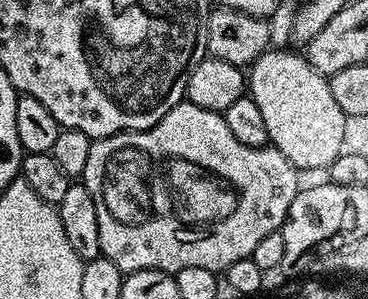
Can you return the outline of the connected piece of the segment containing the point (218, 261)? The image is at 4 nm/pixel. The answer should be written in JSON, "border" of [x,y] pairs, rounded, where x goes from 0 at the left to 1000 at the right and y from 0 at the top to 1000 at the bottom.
{"border":[[[505,331],[473,355],[418,425],[405,431],[361,431],[353,445],[315,445],[307,458],[277,458],[253,468],[245,492],[245,518],[234,528],[234,572],[223,595],[223,615],[245,639],[255,662],[255,692],[266,716],[266,813],[280,860],[299,866],[310,893],[321,893],[329,913],[345,920],[364,906],[416,900],[443,913],[476,916],[495,906],[495,893],[560,893],[560,906],[598,920],[625,893],[625,880],[647,880],[647,866],[682,860],[690,826],[723,799],[723,786],[753,776],[772,749],[777,719],[788,706],[788,679],[799,679],[807,645],[821,629],[821,609],[810,595],[810,569],[791,552],[736,482],[712,492],[679,492],[668,478],[647,478],[625,425],[614,425],[614,398],[606,385],[582,371],[560,371]]]}

